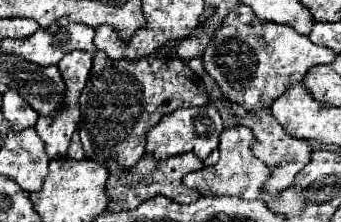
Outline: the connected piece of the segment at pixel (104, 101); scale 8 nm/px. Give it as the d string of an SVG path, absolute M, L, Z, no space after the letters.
M97 51L91 75L79 97L79 135L83 151L87 159L97 163L115 159L119 171L127 173L143 157L145 135L151 127L175 109L207 105L207 101L205 81L179 57L155 53L141 61L109 61L105 53Z

